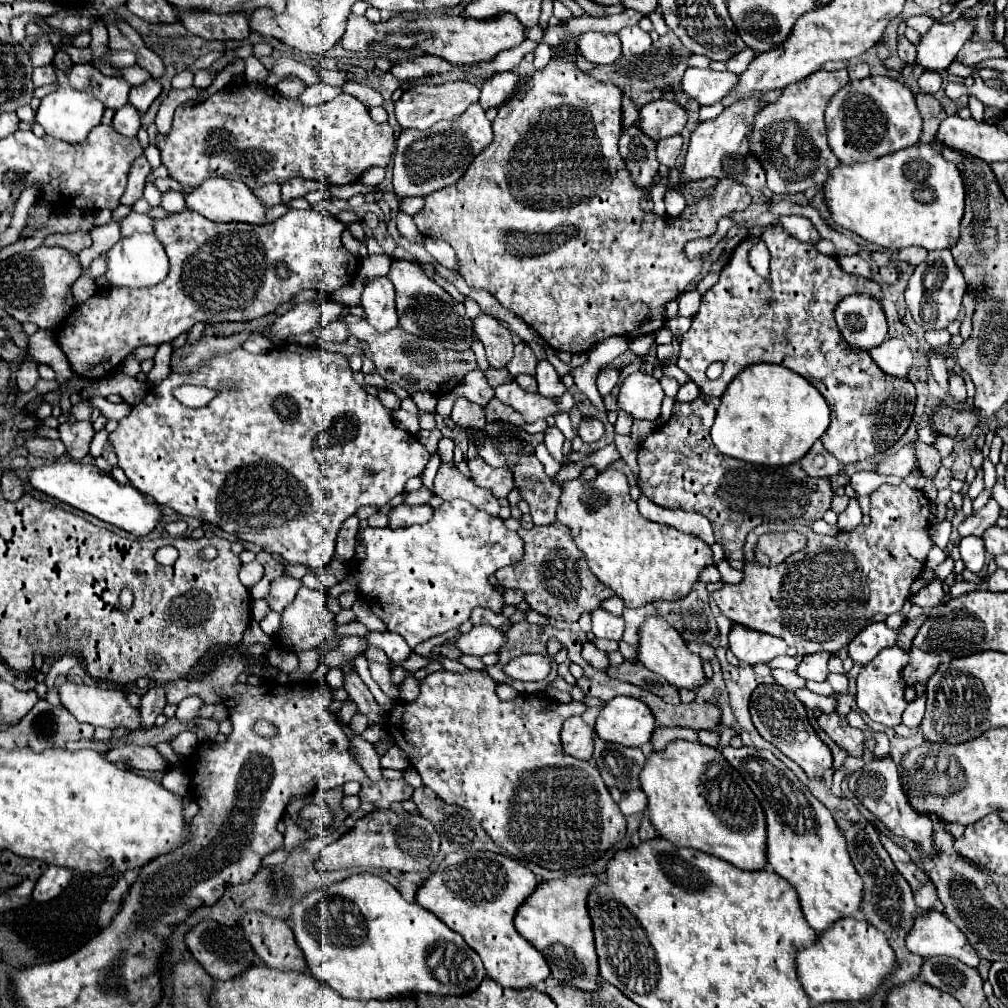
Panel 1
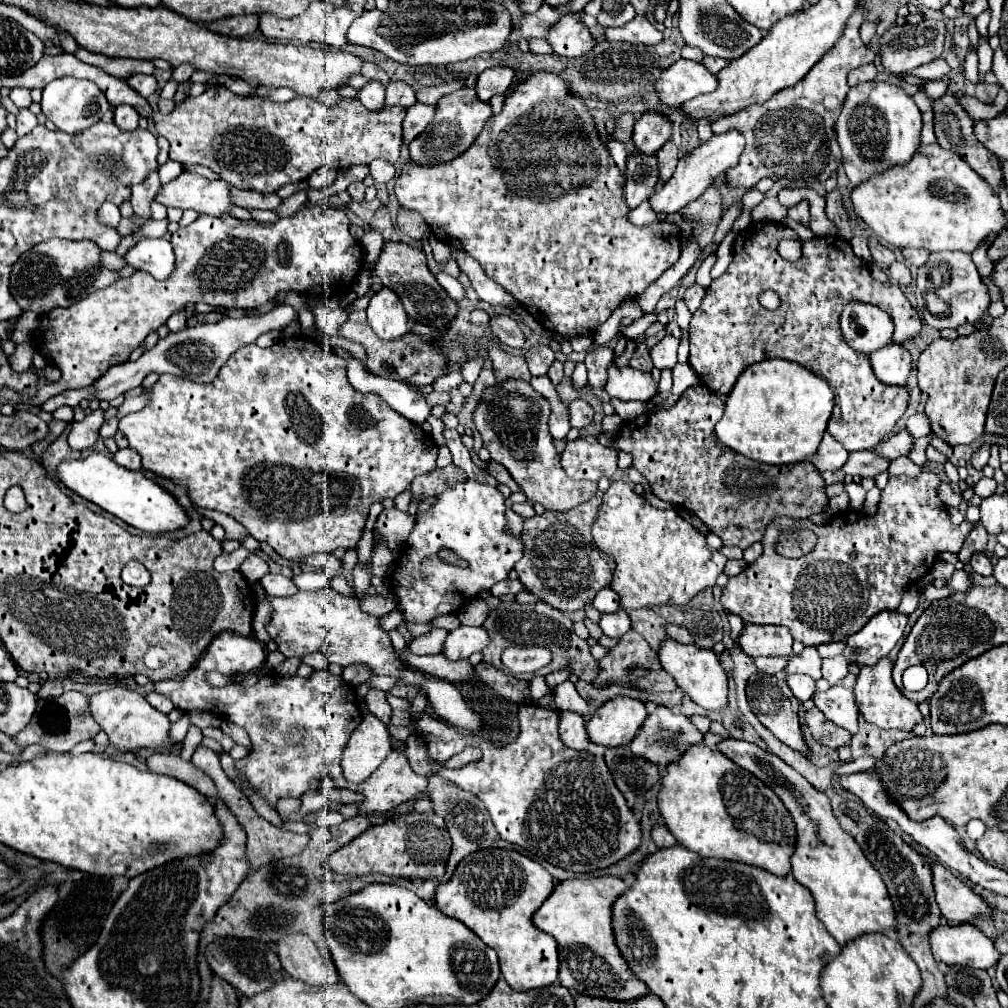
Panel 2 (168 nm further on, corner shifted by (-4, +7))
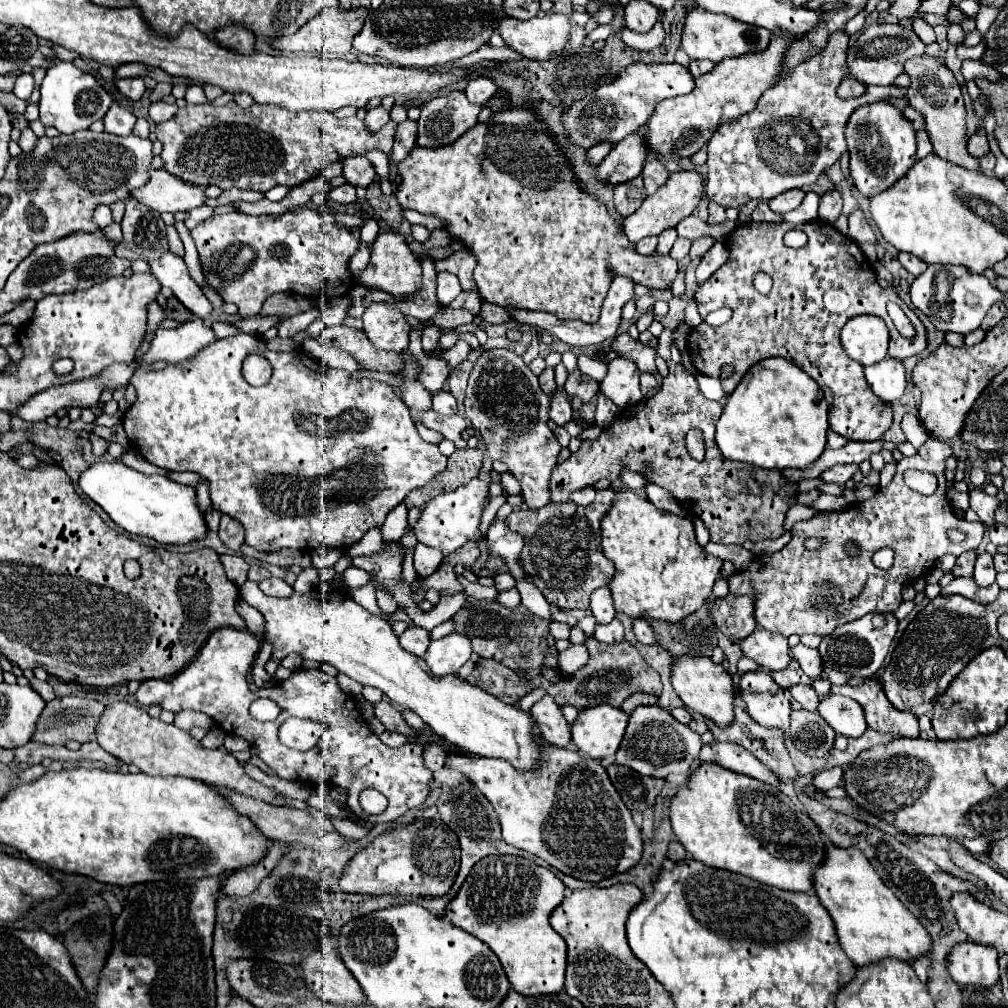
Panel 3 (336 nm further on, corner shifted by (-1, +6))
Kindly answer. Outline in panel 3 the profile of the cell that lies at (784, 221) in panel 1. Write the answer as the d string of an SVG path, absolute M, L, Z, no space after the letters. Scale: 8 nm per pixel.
M792 188L792 190L786 190L782 194L778 194L776 198L772 198L768 204L774 212L780 212L780 214L786 214L790 210L794 210L802 200L804 200L804 190L802 188Z

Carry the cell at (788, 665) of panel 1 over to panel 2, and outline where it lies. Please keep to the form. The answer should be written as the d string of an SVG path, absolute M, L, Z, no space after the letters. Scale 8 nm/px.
M759 657L759 659L755 659L755 665L759 671L775 675L787 667L787 661L789 661L787 657Z

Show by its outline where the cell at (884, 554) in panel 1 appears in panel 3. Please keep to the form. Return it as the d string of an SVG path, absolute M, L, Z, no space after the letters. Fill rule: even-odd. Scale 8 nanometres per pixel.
M928 438L914 456L902 458L898 462L896 476L884 490L876 490L876 494L870 500L856 502L846 510L840 512L818 512L810 520L800 520L796 522L796 528L792 528L792 540L780 550L774 552L772 556L756 556L756 560L744 570L736 572L730 578L730 592L732 594L756 594L756 622L770 632L790 636L790 634L818 634L818 636L828 636L836 626L846 624L850 620L856 620L864 614L870 612L894 612L900 602L902 602L902 586L908 584L914 578L920 578L930 572L934 562L944 556L944 554L954 554L960 556L968 550L976 550L982 542L982 536L986 532L986 526L982 522L968 522L964 518L956 518L954 508L950 506L946 498L946 478L944 478L944 468L946 468L946 458L952 456L950 444ZM908 468L916 470L928 470L938 478L938 490L932 496L922 496L914 490L910 490L902 482L902 472ZM948 530L960 530L966 534L966 540L960 544L950 542ZM808 538L824 540L824 548L818 550L808 550L804 542ZM852 542L858 548L858 554L850 556L846 552L846 544ZM880 548L892 548L894 550L894 564L890 570L878 570L872 564L872 556Z

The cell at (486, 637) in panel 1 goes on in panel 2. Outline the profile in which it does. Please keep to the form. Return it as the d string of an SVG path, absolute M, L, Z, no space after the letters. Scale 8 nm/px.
M461 625L449 633L443 655L451 661L467 659L473 653L483 651L489 643L491 643L491 637L487 637L487 631L483 631L483 627L463 627Z

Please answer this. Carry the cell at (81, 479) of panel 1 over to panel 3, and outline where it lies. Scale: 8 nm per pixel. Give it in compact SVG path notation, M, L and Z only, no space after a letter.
M96 462L82 472L80 488L130 534L148 536L160 544L172 546L184 546L202 540L208 534L204 512L196 506L196 490L192 486L176 484L166 476L146 476L122 462Z

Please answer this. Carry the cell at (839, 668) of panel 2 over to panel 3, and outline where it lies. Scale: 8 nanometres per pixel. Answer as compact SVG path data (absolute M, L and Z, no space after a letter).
M802 642L798 646L792 648L792 658L800 664L800 668L808 674L808 676L822 676L822 660L816 648L808 648Z

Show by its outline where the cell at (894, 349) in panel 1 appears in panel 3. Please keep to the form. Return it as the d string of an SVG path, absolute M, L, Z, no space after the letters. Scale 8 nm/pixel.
M890 356L884 358L884 362L866 366L864 374L870 390L886 404L892 404L894 400L898 400L906 388L904 366L900 360L894 360Z

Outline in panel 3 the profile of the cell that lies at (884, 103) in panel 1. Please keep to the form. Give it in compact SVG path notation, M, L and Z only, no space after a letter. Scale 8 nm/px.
M876 102L860 106L848 120L846 126L848 152L850 152L850 174L854 186L864 196L876 196L888 186L894 186L916 162L916 136L910 122L888 102Z

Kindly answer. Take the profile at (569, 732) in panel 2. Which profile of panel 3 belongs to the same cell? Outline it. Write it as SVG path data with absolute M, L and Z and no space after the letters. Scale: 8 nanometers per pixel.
M544 696L540 702L536 702L530 710L530 716L546 746L564 748L572 740L570 724L564 720L560 706L556 706L556 702L552 702L550 696Z

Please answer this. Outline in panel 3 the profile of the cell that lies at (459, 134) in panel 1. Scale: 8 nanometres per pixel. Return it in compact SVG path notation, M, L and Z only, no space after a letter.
M450 92L424 102L418 118L418 146L452 144L476 124L478 114L480 106L468 102L464 92Z

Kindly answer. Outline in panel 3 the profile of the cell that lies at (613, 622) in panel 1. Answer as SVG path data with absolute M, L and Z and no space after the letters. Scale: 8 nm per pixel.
M612 620L610 624L598 624L594 638L604 642L604 644L614 644L614 642L622 642L624 640L624 628L620 624L620 620Z

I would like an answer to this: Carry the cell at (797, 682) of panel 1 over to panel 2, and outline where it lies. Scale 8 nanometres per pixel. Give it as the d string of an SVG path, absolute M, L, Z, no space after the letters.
M785 675L785 681L799 701L807 701L815 693L815 681L807 675Z

